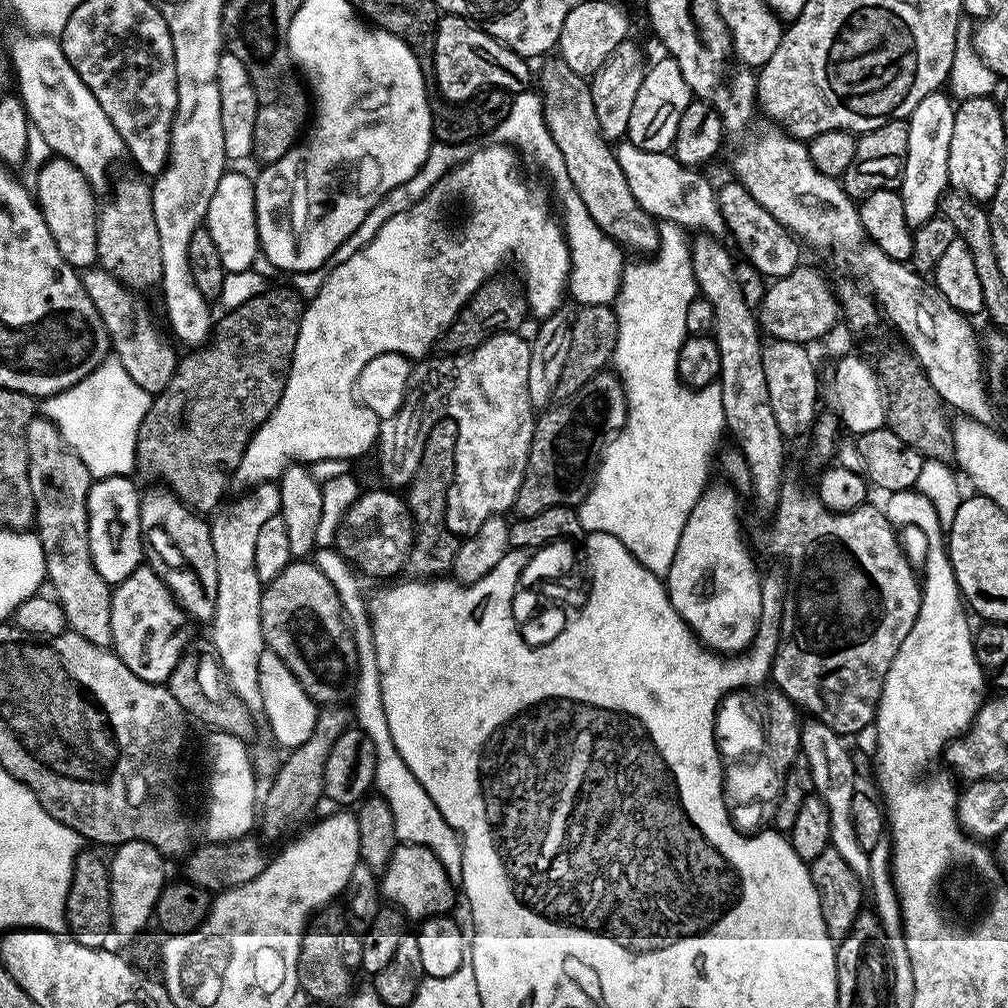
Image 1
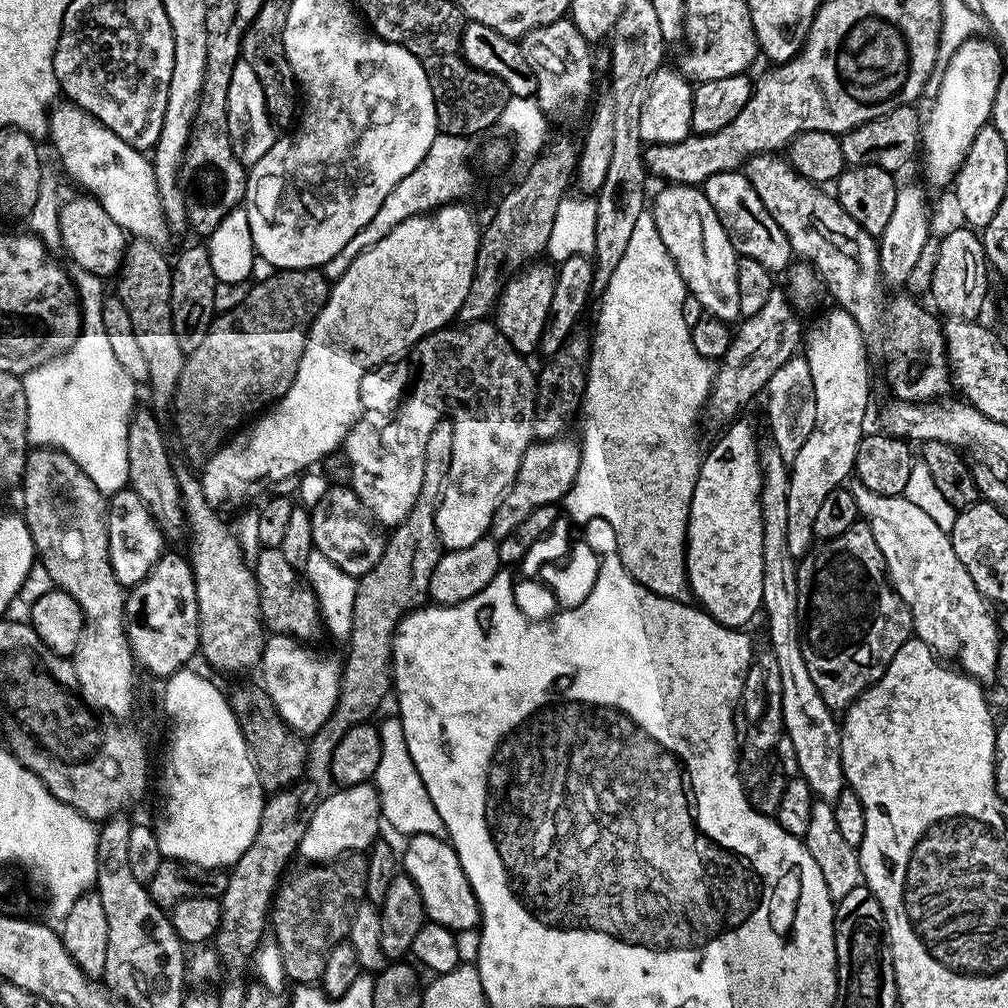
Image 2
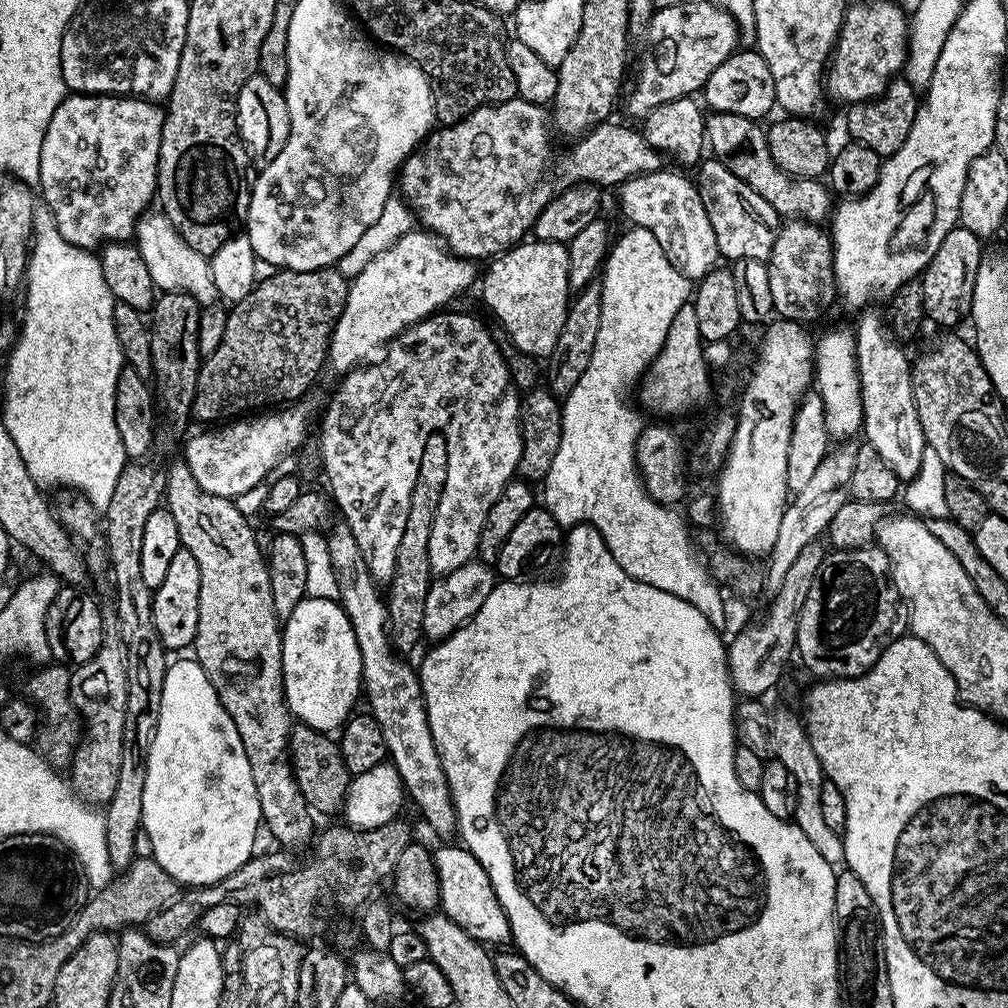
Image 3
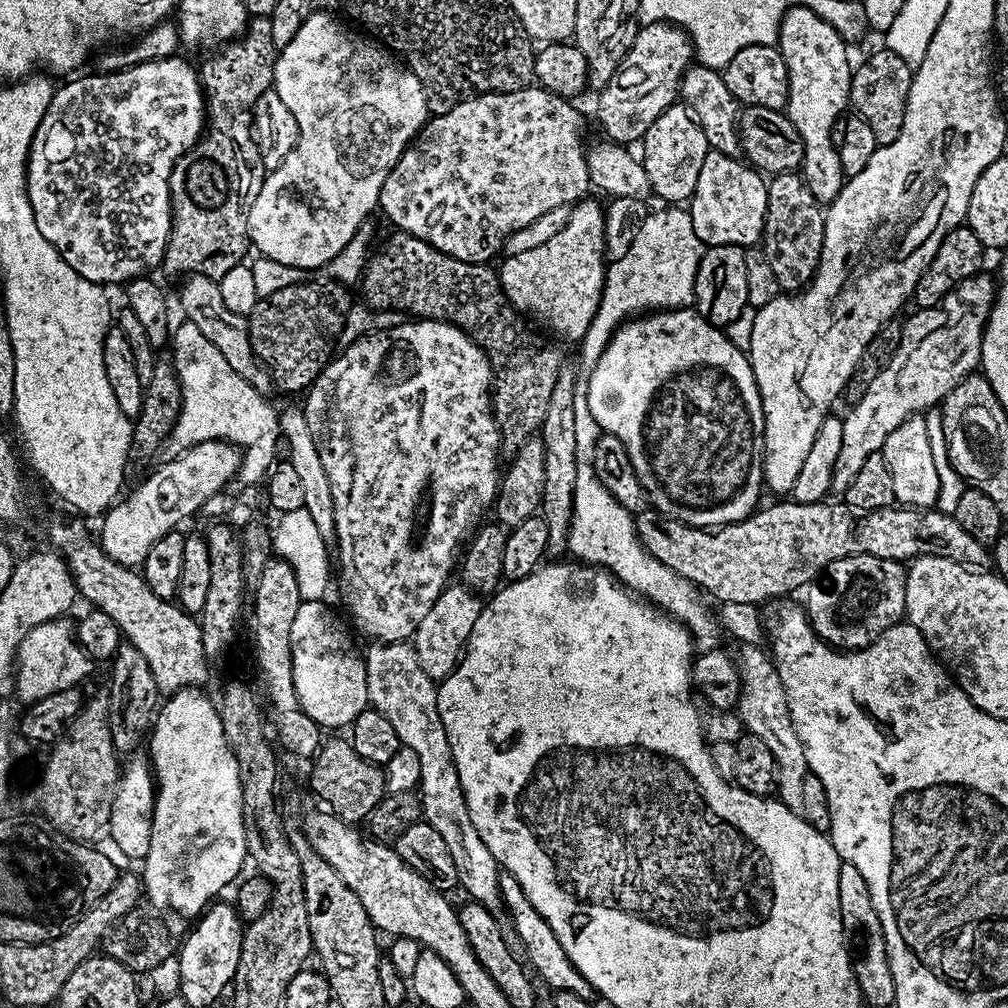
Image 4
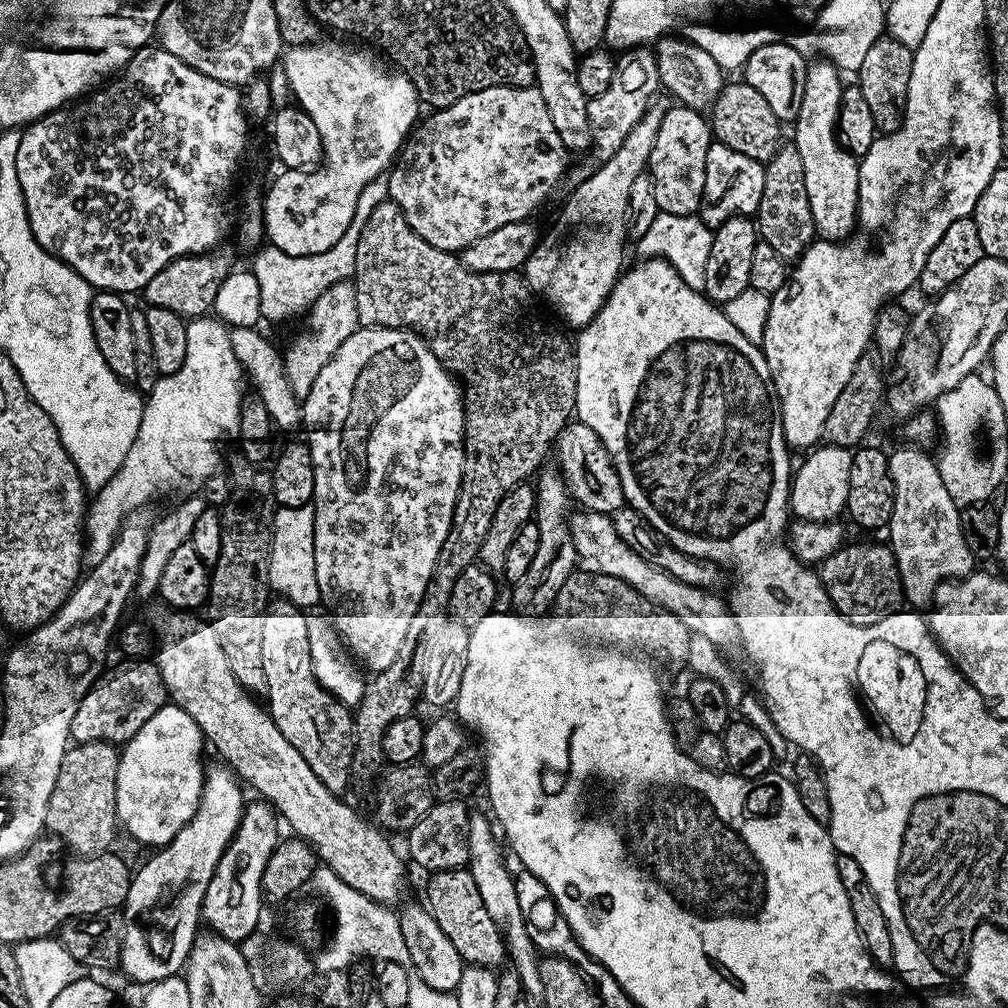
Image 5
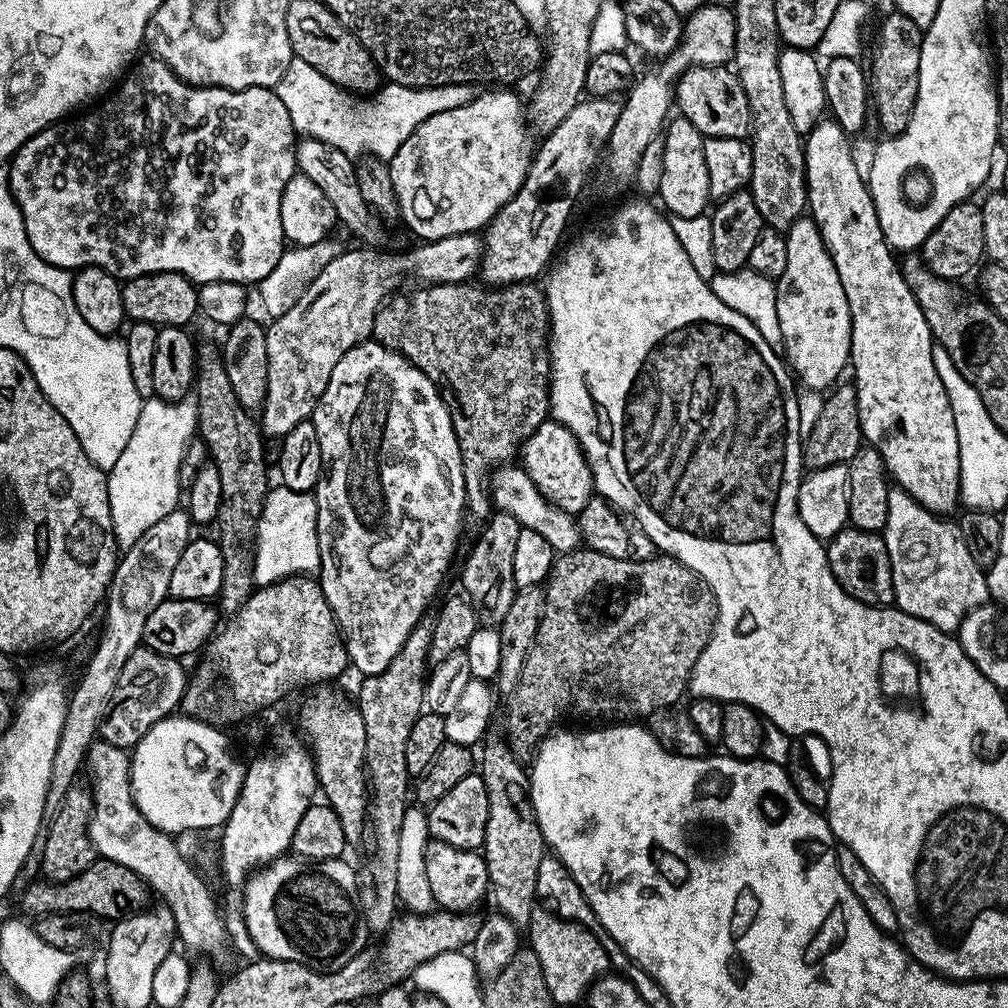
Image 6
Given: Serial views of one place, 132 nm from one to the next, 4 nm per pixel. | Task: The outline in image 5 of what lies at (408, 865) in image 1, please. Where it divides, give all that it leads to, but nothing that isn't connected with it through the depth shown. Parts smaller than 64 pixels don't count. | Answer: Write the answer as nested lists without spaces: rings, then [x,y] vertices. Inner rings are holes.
[[[520,870],[515,873],[516,893],[518,894],[518,902],[522,906],[522,918],[526,918],[526,926],[530,938],[536,944],[537,949],[541,953],[550,956],[562,956],[574,964],[578,971],[588,979],[598,989],[599,995],[602,997],[603,1003],[616,1004],[622,1000],[620,991],[620,983],[616,981],[610,974],[610,970],[606,970],[606,966],[602,966],[596,960],[585,952],[584,948],[575,936],[573,936],[570,926],[564,921],[564,915],[560,913],[560,909],[556,907],[552,896],[546,890],[546,886],[535,876],[529,872]]]

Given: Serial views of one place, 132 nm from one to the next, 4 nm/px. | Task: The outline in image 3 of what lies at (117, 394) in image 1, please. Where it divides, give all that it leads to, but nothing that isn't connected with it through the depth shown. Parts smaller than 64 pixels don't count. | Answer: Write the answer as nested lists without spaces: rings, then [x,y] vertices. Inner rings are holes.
[[[37,206],[34,210],[34,230],[32,231],[32,250],[28,257],[28,275],[26,277],[26,295],[24,300],[24,324],[19,325],[18,335],[14,347],[11,349],[8,360],[8,377],[4,380],[4,416],[2,423],[8,428],[10,438],[14,438],[14,446],[22,454],[22,462],[26,462],[26,470],[35,476],[37,484],[61,484],[64,490],[79,492],[85,496],[97,510],[110,506],[110,498],[114,495],[114,486],[118,486],[118,474],[122,474],[126,457],[122,438],[118,438],[118,426],[114,422],[116,413],[116,383],[120,377],[120,369],[125,367],[124,351],[120,348],[118,334],[114,330],[114,310],[112,291],[106,286],[106,278],[100,269],[99,259],[91,251],[74,246],[62,238],[58,230],[58,222],[54,222],[52,211],[46,206]]]

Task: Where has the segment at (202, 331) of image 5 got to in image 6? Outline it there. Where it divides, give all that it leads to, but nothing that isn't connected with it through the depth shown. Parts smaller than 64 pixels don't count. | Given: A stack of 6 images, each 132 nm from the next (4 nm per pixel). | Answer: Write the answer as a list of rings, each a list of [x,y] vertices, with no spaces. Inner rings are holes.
[[[153,398],[141,403],[138,423],[134,425],[134,434],[130,434],[130,442],[126,442],[126,450],[106,472],[112,532],[121,549],[134,546],[150,526],[177,511],[176,503],[182,500],[182,458],[197,432],[195,399],[173,402]]]

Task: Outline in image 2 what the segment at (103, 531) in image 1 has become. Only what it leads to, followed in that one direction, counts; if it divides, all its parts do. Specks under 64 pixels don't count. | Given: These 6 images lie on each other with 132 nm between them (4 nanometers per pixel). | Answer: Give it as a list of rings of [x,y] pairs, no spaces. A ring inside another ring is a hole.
[[[126,486],[122,491],[111,497],[106,508],[108,514],[108,549],[110,550],[110,562],[114,566],[114,574],[118,582],[123,584],[125,589],[130,590],[158,562],[158,558],[166,551],[165,533],[160,531],[160,525],[152,517],[152,511],[138,498],[131,487]]]

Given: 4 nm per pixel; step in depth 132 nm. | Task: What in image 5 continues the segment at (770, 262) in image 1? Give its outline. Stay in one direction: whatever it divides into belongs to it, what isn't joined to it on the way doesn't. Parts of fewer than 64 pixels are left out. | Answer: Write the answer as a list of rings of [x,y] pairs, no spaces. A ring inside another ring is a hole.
[[[712,143],[706,150],[706,182],[698,216],[713,230],[735,216],[755,217],[762,202],[763,181],[763,164],[754,158],[746,158],[746,154],[738,154],[738,150],[730,150],[730,146]]]

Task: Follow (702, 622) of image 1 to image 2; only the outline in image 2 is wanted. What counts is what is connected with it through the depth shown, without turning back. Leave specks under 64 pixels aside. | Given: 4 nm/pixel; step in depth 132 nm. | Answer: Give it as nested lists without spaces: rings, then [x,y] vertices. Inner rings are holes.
[[[744,418],[729,423],[723,429],[724,437],[703,453],[700,473],[690,498],[688,511],[688,542],[684,565],[688,571],[688,586],[695,603],[709,616],[727,628],[743,629],[762,608],[762,510],[760,491],[760,448],[756,432]]]

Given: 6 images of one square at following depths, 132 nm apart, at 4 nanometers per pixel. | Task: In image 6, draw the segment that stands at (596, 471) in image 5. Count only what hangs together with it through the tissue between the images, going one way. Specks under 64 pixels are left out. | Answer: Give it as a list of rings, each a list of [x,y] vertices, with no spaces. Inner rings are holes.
[[[551,418],[544,420],[542,426],[534,430],[534,434],[529,436],[522,445],[522,460],[523,456],[522,467],[526,474],[530,474],[530,482],[534,482],[534,486],[538,486],[538,490],[554,506],[578,514],[586,507],[588,501],[593,499],[592,471],[584,456],[584,451],[580,448],[578,438],[574,438],[574,434],[570,434],[570,430],[559,424],[557,420]]]

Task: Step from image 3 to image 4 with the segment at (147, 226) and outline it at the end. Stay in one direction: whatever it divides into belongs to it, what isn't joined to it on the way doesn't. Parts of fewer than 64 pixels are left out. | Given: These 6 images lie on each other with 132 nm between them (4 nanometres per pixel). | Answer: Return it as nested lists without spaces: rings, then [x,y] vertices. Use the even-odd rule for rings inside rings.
[[[192,274],[181,284],[184,284],[180,288],[180,308],[184,311],[183,319],[194,322],[194,326],[202,330],[202,335],[210,342],[214,342],[222,358],[230,362],[230,370],[234,370],[234,374],[241,376],[246,383],[253,384],[258,391],[265,394],[271,393],[274,388],[272,377],[254,354],[248,333],[248,317],[234,314],[234,310],[226,307],[226,301],[222,299],[222,290],[217,281],[199,274]]]

